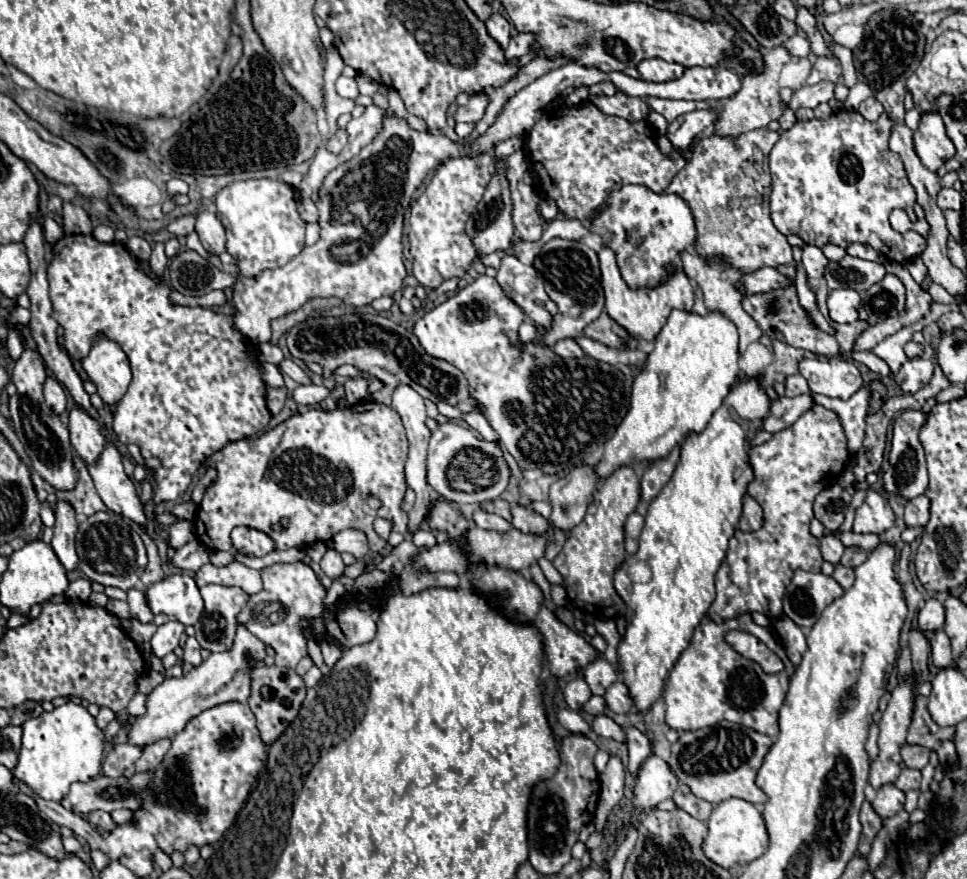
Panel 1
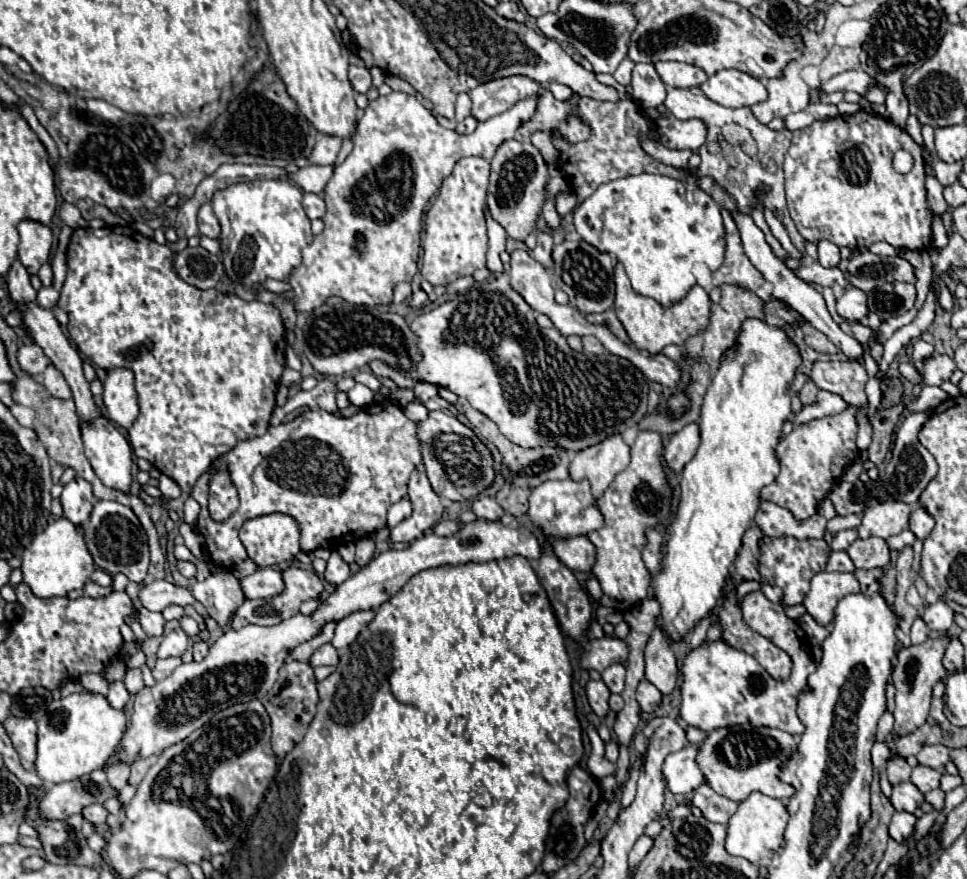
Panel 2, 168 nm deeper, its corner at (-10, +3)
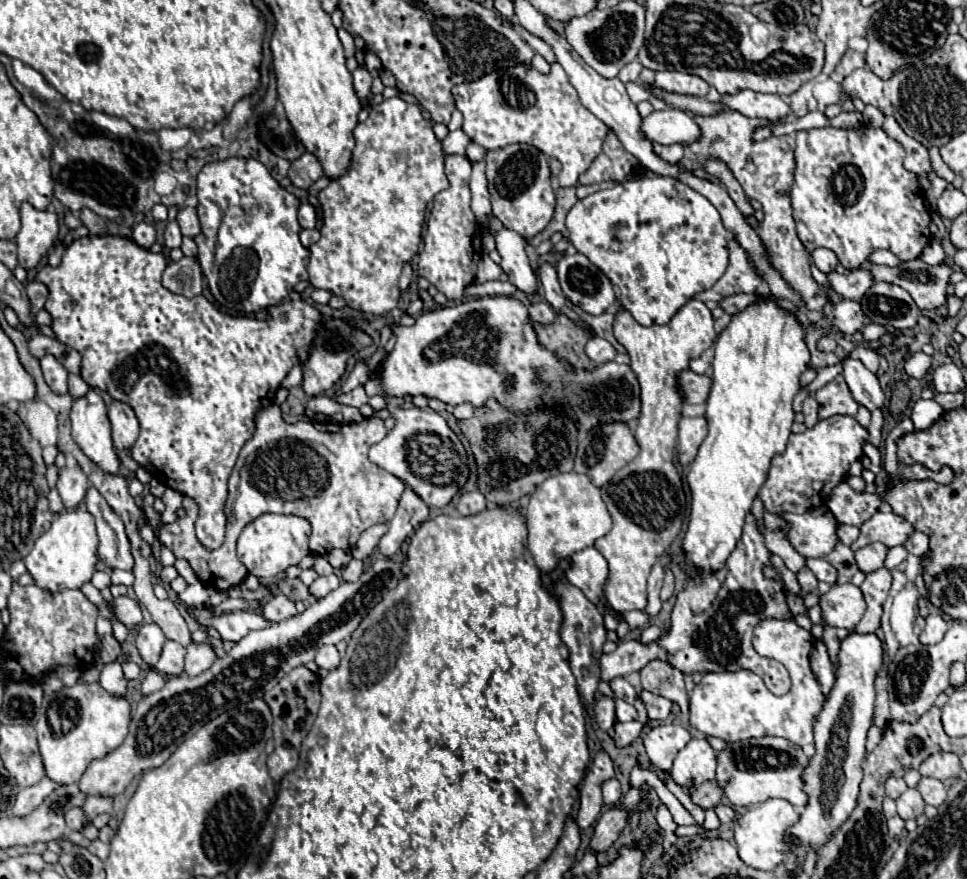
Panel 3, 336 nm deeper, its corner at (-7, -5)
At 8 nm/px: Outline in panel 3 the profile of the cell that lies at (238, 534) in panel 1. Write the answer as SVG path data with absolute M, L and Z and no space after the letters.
M265 513L241 531L237 541L237 557L249 569L249 573L259 579L283 577L287 567L301 563L301 559L309 553L309 547L307 547L309 531L311 531L309 523L301 517Z

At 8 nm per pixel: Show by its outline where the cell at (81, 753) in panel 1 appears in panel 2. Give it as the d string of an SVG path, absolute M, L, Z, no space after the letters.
M72 693L48 705L46 717L38 721L38 759L36 759L36 773L46 785L56 785L62 781L72 781L76 777L88 775L94 769L102 769L104 761L116 749L122 733L126 729L126 715L122 709L114 709L108 699L100 693Z

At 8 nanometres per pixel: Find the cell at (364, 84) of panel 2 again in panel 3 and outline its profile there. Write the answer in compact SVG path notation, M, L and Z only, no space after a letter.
M359 67L359 69L355 69L353 71L353 85L355 85L355 93L357 93L357 97L361 99L361 101L365 101L367 97L369 97L369 93L371 93L371 75L369 75L369 71L367 69L363 69L363 67Z

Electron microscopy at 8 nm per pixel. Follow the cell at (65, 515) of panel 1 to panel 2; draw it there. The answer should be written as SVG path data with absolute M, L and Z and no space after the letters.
M74 477L70 483L64 485L64 491L60 495L64 517L68 517L72 523L86 523L92 513L92 485L84 481L82 477Z

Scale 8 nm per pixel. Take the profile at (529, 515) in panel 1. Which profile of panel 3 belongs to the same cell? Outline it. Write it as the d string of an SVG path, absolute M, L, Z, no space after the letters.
M585 547L571 555L571 563L565 569L565 577L583 591L583 595L593 601L601 603L603 599L603 585L607 579L607 561L595 547Z

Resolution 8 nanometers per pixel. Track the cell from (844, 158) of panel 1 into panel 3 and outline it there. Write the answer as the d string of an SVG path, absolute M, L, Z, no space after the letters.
M809 129L795 137L795 181L791 185L791 207L797 235L807 251L817 247L831 249L845 269L859 269L871 251L889 249L901 261L917 259L929 243L931 215L921 197L917 177L903 167L905 149L883 129Z

